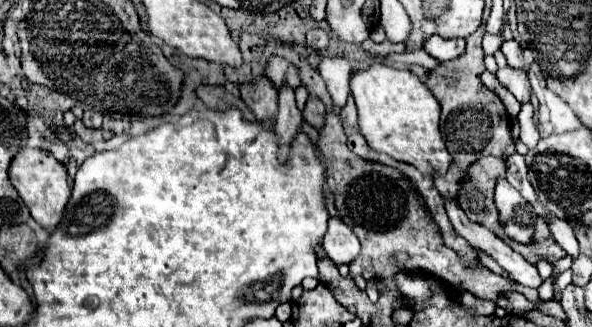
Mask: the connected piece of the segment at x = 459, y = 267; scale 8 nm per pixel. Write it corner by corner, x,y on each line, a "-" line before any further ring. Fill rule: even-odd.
327,113
325,127
319,131
319,151
327,161
327,185
335,195
335,207
339,211
339,217
353,229
353,233
361,241
361,253
349,265
351,277
363,275
365,279
385,279
395,275
399,269
419,269
493,303
497,301
499,293
507,289
523,293
533,303
541,301
537,289
511,285
507,279
495,275
483,265
465,267
455,251
445,247
439,227
417,203
415,193
407,185
409,181
397,169
361,159
347,147
341,119
335,113
-
397,253
407,253
407,261
399,263
395,259

